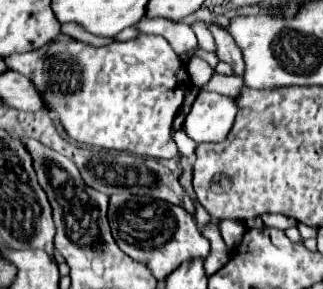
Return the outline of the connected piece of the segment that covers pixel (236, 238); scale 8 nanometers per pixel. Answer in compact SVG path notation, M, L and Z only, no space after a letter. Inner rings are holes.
M232 219L218 221L218 227L220 227L220 233L222 233L222 239L224 240L224 243L226 243L226 247L230 250L236 248L236 245L242 241L244 233L246 233L244 223L232 221Z

